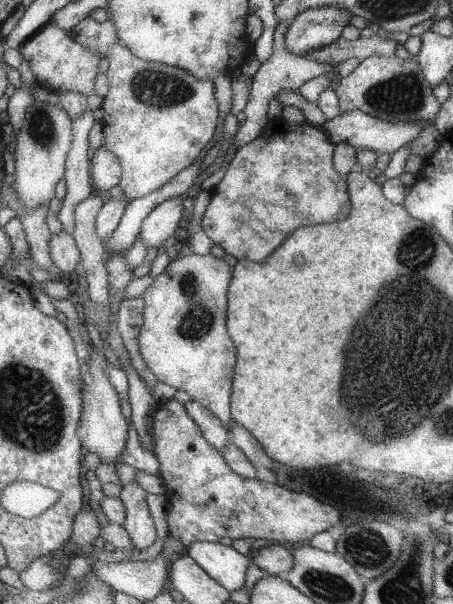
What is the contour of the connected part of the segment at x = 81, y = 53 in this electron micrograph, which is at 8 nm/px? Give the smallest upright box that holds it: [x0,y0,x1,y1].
[19,23,100,96]

